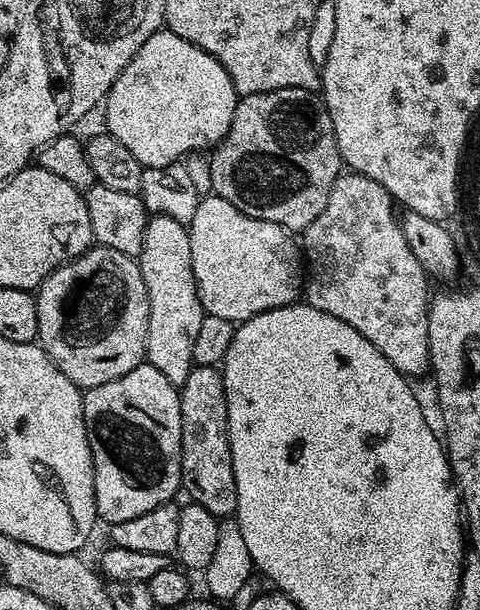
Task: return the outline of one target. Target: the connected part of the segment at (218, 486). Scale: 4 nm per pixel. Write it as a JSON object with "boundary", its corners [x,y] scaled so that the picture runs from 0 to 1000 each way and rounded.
{"boundary":[[[402,600],[392,623],[375,634],[375,682],[379,684],[379,795],[396,823],[442,839],[458,852],[481,848],[496,834],[492,820],[492,780],[483,774],[483,741],[475,721],[475,669],[467,623],[454,600]]]}

